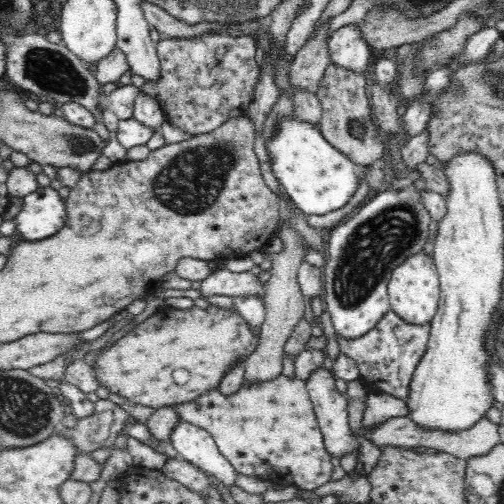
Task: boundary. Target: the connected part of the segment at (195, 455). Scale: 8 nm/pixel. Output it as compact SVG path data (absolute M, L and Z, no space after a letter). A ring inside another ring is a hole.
M180 420L174 426L168 442L179 452L180 458L184 461L210 472L228 487L234 485L238 471L220 453L212 435L203 428Z

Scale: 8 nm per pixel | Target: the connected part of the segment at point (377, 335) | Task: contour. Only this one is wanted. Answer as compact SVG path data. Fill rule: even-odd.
M394 311L387 312L366 334L358 340L344 338L335 332L335 339L343 358L356 361L359 376L367 386L376 388L396 398L406 399L410 378L416 364L426 352L431 323L414 325L400 318Z

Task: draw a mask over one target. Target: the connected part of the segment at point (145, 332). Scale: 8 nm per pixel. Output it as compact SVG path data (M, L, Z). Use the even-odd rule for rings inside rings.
M194 305L189 309L163 307L144 320L115 343L106 345L95 360L95 377L100 385L106 386L111 393L118 394L132 402L151 406L170 407L193 401L206 393L219 388L222 377L242 363L256 350L260 332L240 316L236 310L210 305L200 309Z

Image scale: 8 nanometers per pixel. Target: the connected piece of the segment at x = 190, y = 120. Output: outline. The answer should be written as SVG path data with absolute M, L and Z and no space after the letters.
M211 34L197 39L163 38L156 43L160 76L146 80L139 92L162 105L166 122L188 135L212 132L228 120L245 116L254 100L260 54L254 37Z

